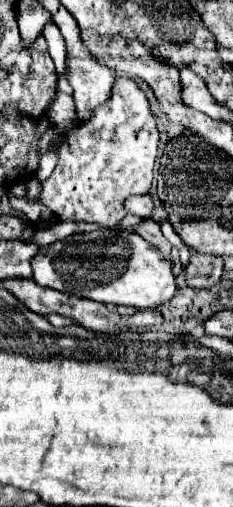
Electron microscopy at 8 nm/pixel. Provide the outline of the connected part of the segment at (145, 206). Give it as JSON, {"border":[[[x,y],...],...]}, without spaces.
{"border":[[[149,195],[129,197],[129,199],[125,201],[125,211],[131,213],[131,215],[137,215],[137,217],[151,217],[153,201],[151,201]]]}

